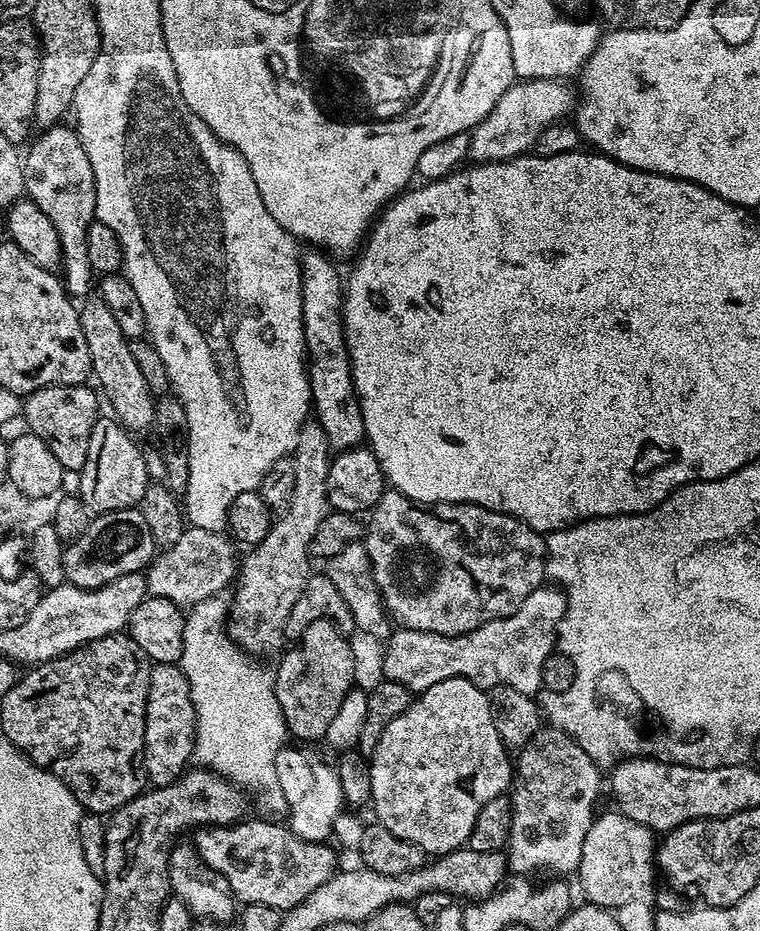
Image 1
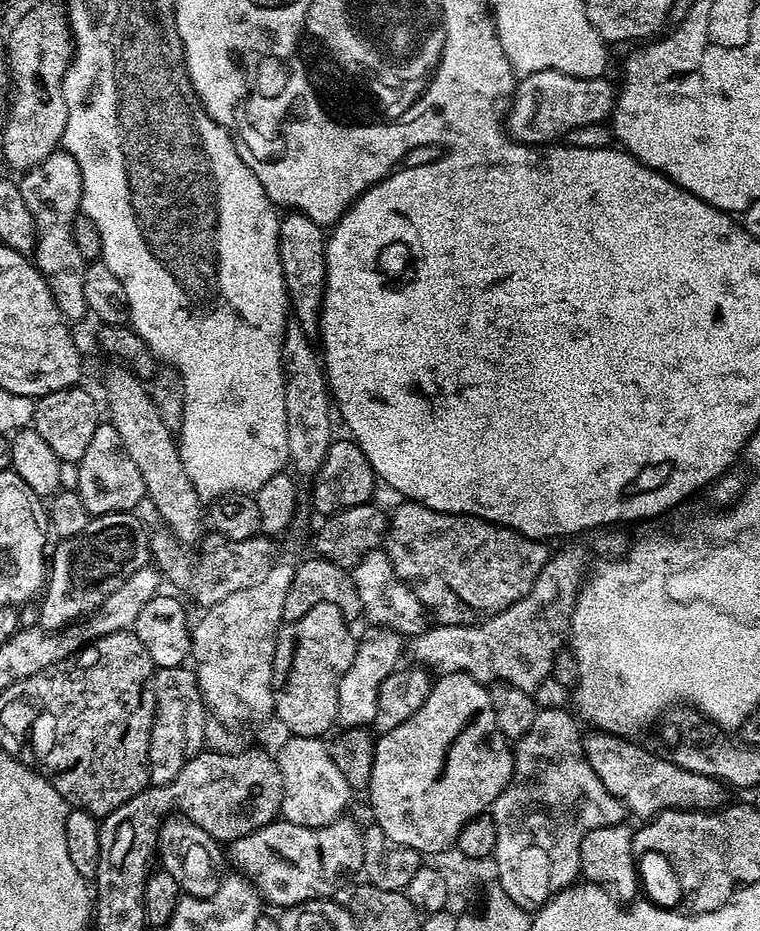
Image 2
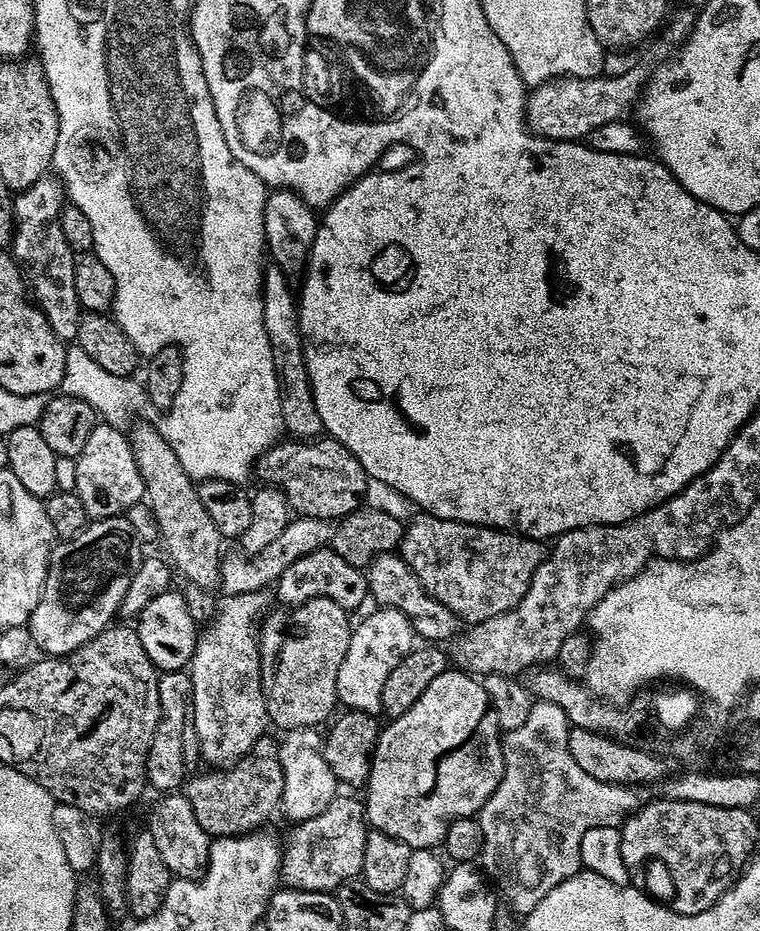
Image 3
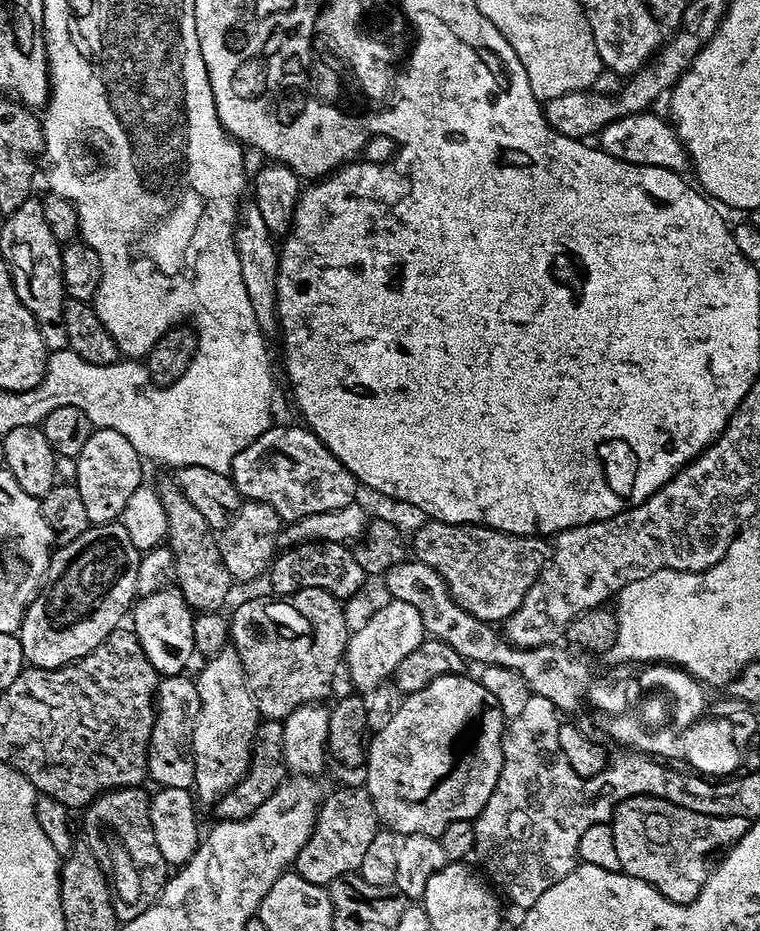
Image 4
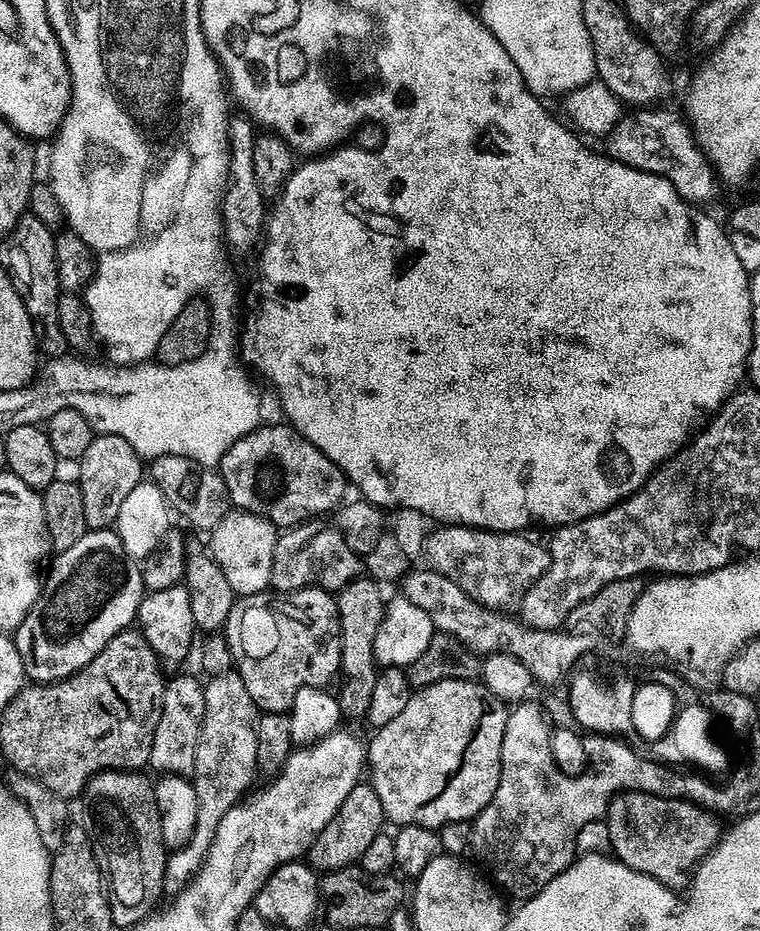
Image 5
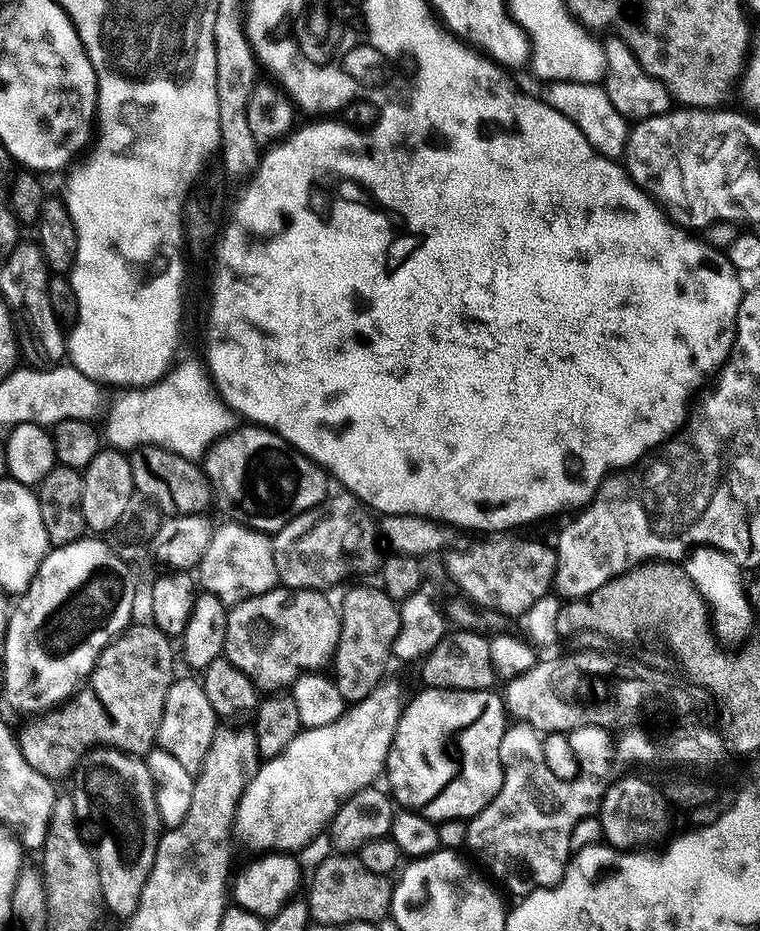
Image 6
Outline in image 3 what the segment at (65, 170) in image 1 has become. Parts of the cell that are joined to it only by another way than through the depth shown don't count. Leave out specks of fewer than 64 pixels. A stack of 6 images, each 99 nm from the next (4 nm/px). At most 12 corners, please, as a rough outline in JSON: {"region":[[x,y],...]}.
{"region":[[64,185],[15,193],[10,255],[56,337],[82,309],[66,246]]}

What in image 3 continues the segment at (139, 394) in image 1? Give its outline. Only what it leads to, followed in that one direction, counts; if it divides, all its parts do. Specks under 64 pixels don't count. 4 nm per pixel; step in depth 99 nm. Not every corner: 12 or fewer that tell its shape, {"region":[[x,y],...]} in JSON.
{"region":[[155,423],[131,425],[144,500],[187,583],[220,582],[222,537]]}

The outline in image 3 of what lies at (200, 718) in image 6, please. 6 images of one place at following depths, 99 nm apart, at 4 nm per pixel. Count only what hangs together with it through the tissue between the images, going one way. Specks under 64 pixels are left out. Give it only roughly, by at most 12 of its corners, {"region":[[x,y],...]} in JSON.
{"region":[[160,672],[147,783],[179,789],[201,763],[194,686]]}

